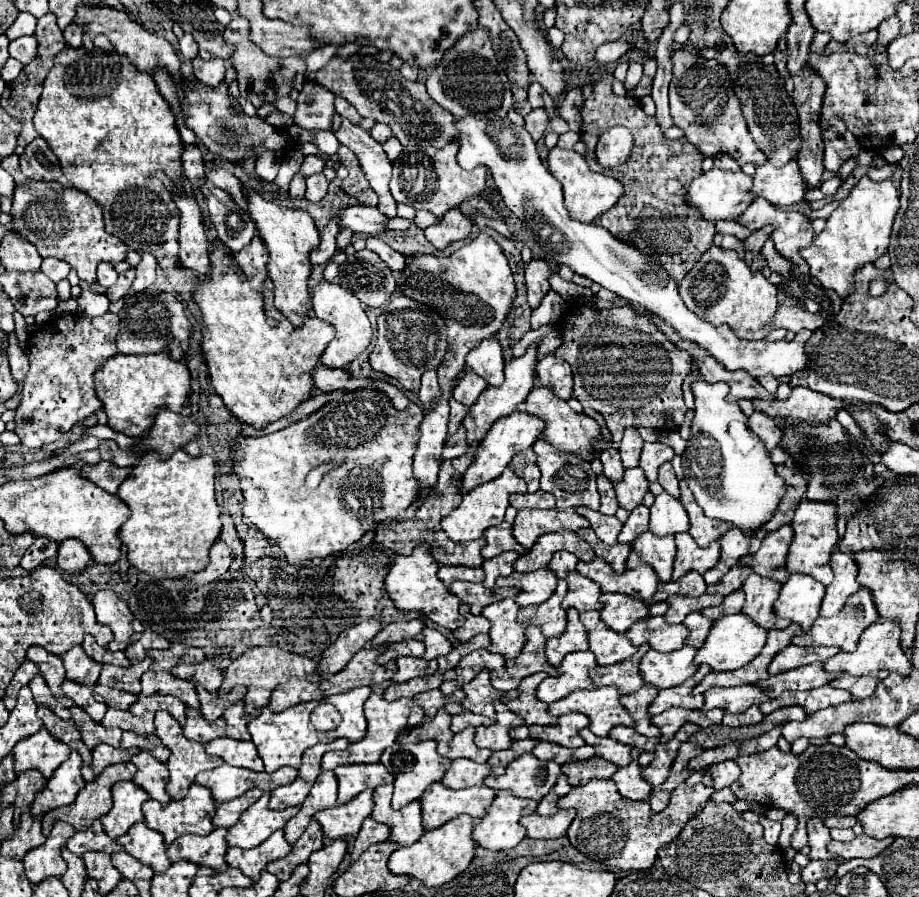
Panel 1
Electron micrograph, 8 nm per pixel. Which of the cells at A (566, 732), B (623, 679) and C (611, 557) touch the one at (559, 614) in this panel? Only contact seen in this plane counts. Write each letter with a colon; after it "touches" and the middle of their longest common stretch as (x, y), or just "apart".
A: apart
B: apart
C: apart

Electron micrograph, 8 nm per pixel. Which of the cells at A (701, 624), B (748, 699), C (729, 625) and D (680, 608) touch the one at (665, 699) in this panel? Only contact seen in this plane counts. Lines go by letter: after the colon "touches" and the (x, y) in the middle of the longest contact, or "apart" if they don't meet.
A: apart
B: touches (703, 701)
C: touches (706, 665)
D: apart

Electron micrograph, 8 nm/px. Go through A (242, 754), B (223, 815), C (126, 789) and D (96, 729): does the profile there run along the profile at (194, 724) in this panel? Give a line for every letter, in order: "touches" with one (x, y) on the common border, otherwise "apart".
A: touches (215, 738)
B: apart
C: apart
D: apart

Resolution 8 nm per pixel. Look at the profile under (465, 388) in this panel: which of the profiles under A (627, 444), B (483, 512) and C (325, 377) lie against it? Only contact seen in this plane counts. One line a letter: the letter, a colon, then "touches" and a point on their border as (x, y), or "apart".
A: apart
B: apart
C: apart

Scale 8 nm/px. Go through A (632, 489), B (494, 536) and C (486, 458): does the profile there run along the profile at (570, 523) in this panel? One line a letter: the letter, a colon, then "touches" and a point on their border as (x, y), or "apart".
A: apart
B: touches (516, 540)
C: apart

